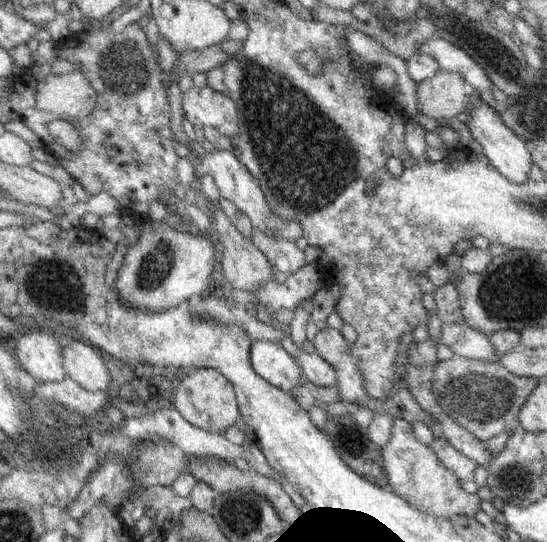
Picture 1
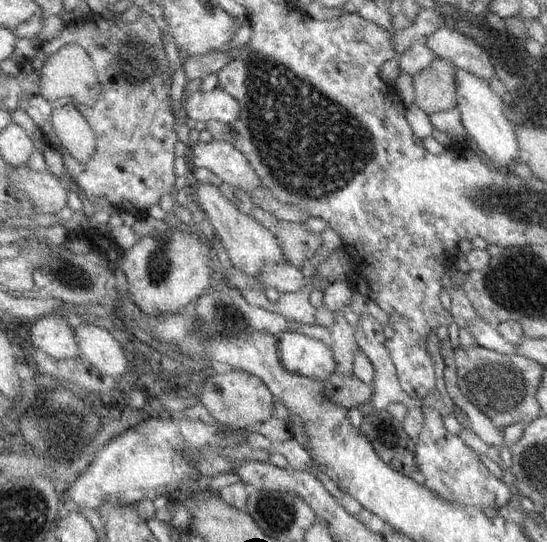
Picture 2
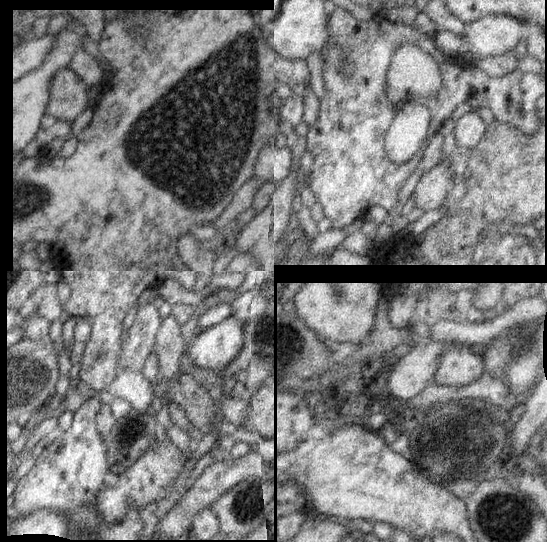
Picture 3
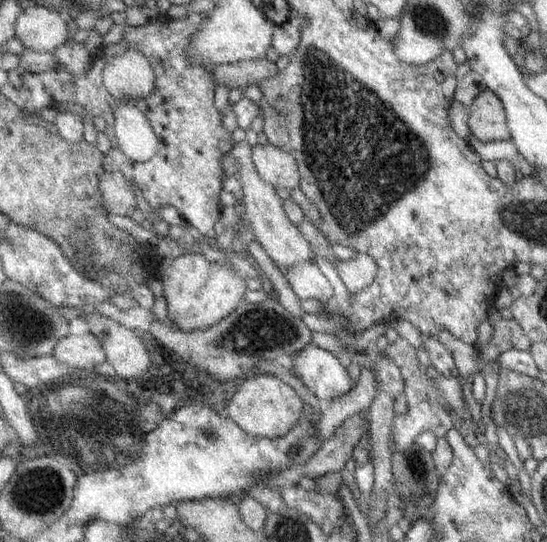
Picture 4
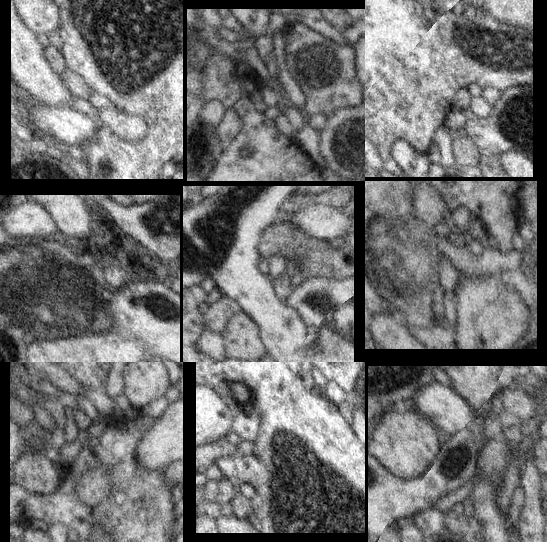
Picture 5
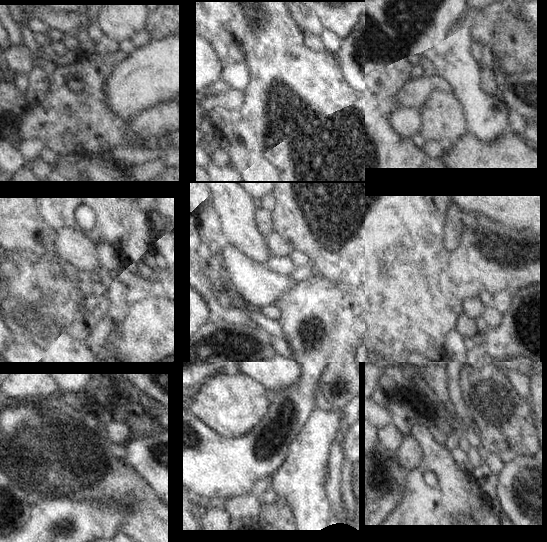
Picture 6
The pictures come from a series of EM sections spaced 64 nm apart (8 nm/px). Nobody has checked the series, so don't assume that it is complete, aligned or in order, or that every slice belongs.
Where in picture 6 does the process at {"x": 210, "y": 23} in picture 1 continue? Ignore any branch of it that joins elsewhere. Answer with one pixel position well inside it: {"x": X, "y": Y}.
{"x": 158, "y": 70}

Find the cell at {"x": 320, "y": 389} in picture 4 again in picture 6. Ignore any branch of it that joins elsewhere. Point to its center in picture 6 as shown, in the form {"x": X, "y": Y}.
{"x": 268, "y": 364}

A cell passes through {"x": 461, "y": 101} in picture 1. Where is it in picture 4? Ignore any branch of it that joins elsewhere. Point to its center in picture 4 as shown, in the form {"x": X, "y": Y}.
{"x": 487, "y": 122}

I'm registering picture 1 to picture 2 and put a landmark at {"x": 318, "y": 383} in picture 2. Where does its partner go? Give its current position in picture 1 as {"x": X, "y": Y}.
{"x": 280, "y": 390}

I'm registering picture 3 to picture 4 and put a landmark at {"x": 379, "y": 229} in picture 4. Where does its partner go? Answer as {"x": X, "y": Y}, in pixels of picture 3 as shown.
{"x": 175, "y": 211}

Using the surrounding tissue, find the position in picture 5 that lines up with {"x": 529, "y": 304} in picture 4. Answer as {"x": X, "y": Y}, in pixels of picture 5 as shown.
{"x": 480, "y": 121}

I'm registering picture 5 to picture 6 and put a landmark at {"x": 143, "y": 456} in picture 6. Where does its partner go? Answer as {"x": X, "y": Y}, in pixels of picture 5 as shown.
{"x": 139, "y": 304}

